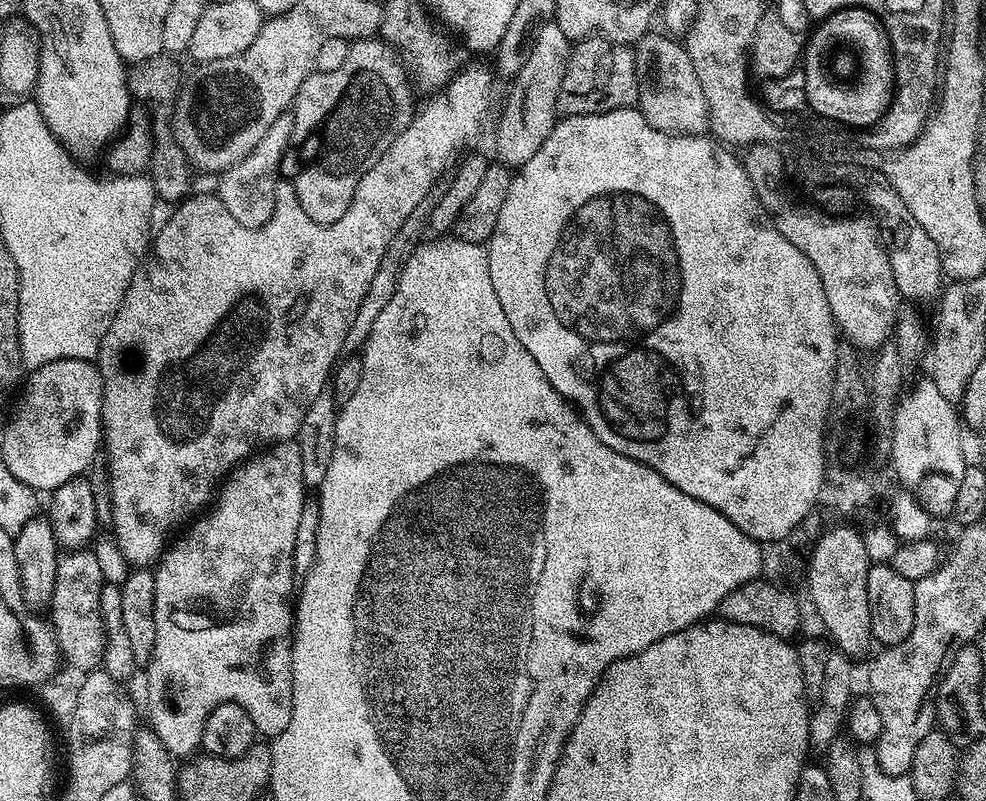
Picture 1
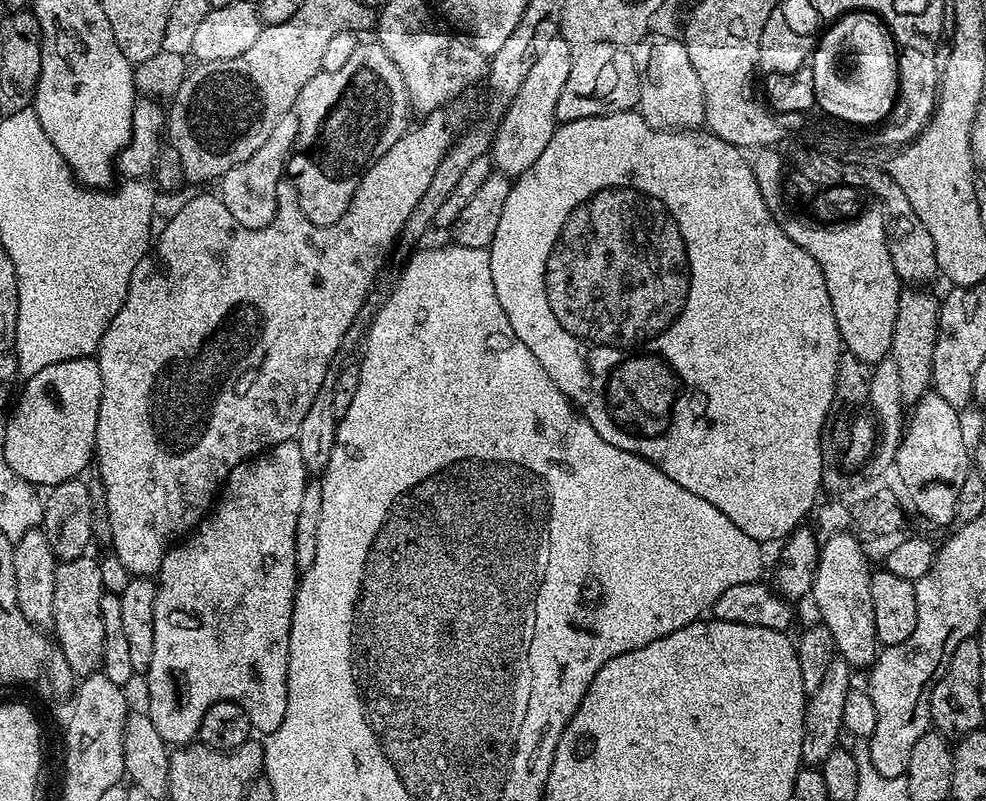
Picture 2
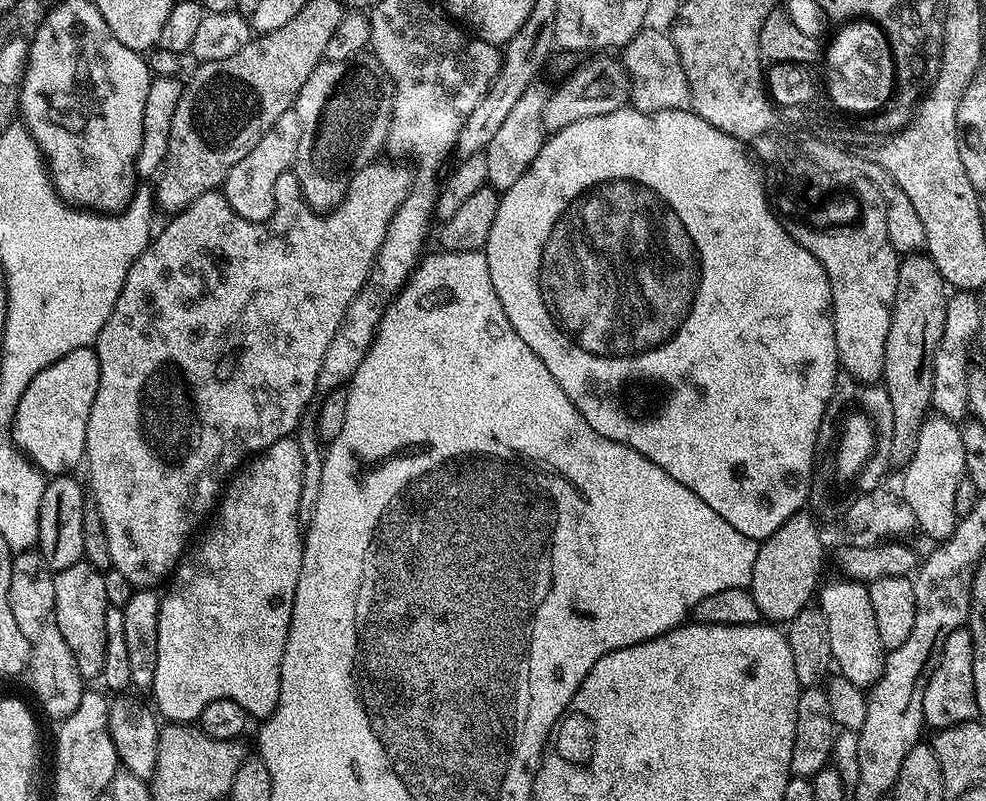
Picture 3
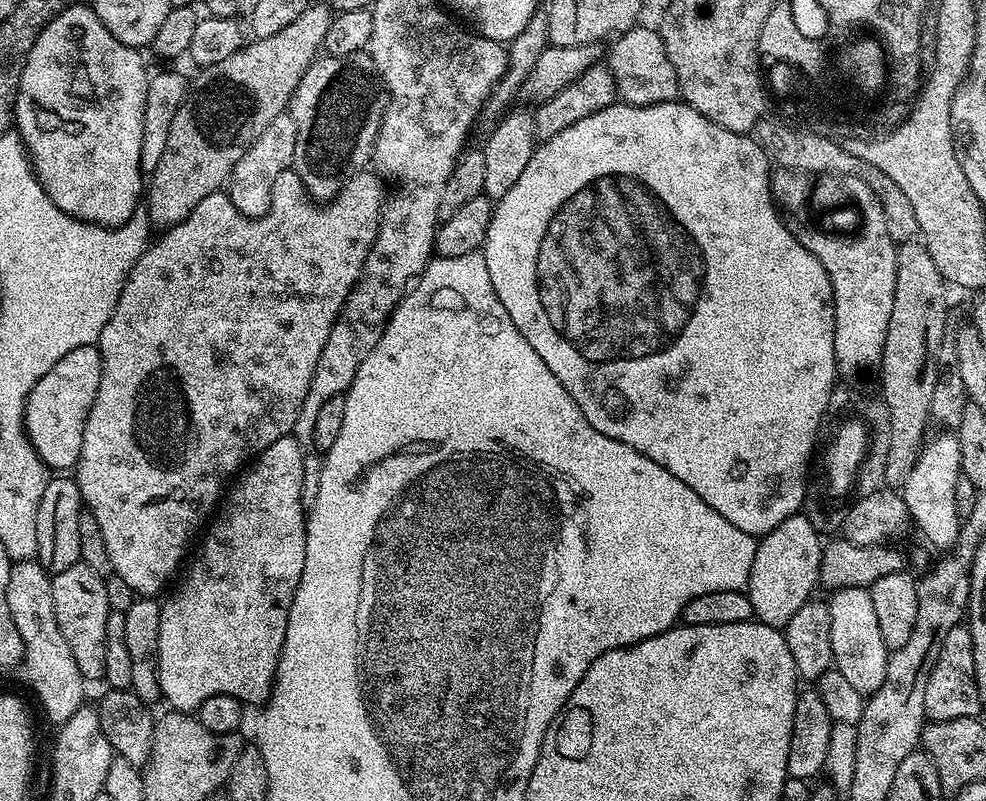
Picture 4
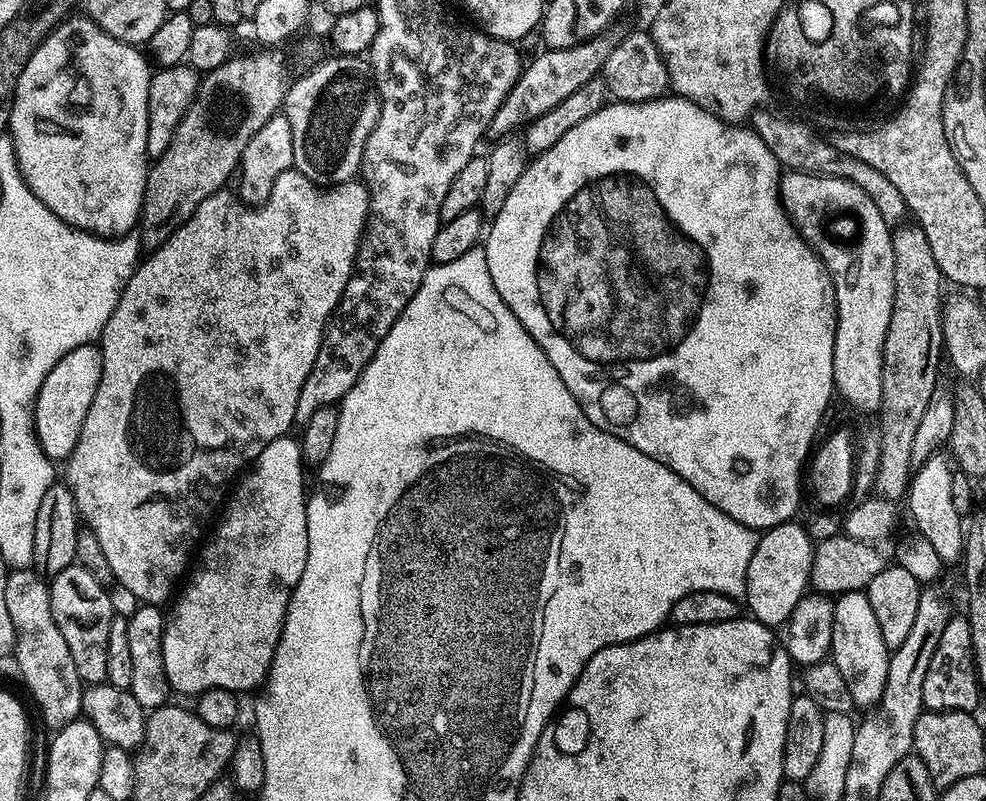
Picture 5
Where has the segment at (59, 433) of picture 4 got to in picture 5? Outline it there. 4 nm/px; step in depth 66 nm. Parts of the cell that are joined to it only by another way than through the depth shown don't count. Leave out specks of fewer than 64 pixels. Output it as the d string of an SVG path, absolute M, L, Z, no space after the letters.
M97 343L75 347L62 358L43 380L36 396L36 436L43 450L53 460L66 460L78 442L82 422L101 382L104 359Z

